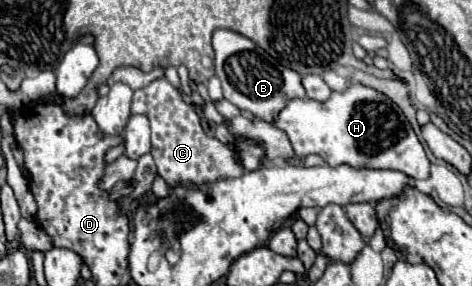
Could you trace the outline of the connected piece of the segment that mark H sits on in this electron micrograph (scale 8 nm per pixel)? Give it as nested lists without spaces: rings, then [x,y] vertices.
[[[350,84],[346,92],[334,92],[326,102],[288,102],[274,126],[290,136],[300,160],[308,154],[318,154],[330,166],[348,164],[354,168],[386,168],[404,172],[414,180],[430,176],[430,160],[402,110],[384,94],[362,84]]]

